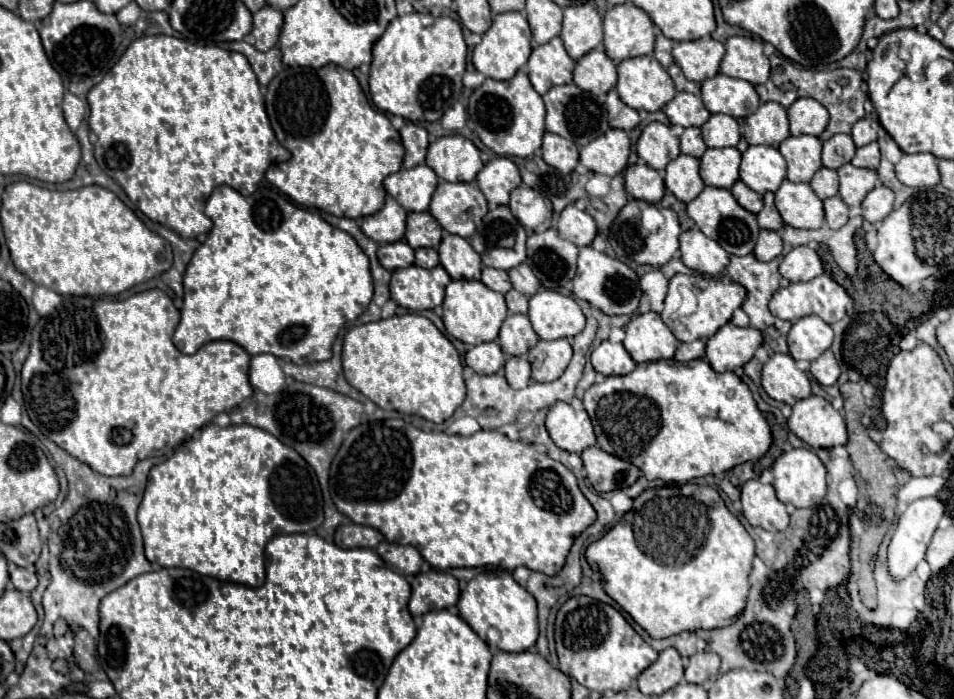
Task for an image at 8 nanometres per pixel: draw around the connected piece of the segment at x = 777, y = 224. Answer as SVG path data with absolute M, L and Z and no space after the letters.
M765 193L763 195L763 209L757 213L757 221L759 221L759 227L761 229L771 229L771 231L777 231L783 227L783 221L781 221L781 215L779 211L775 209L775 203L773 203L773 193Z

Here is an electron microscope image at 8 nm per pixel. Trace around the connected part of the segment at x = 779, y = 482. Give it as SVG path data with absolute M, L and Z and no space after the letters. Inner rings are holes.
M791 449L775 459L771 473L775 477L773 487L777 499L783 503L791 503L795 507L813 507L825 497L825 467L819 457L809 449Z

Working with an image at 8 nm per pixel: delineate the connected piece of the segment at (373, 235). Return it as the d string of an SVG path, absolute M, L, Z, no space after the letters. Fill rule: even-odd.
M387 195L383 209L369 217L363 217L361 231L375 243L401 241L405 233L405 217L407 211L391 195Z

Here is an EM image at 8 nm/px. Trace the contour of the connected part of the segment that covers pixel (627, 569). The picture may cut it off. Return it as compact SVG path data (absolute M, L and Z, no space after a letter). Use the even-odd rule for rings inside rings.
M683 483L645 489L633 507L625 513L601 539L593 541L585 559L593 571L601 573L605 593L627 611L637 625L651 637L663 639L681 631L727 627L745 609L749 593L749 571L755 557L755 543L739 523L739 519L725 507L719 493L705 485Z

